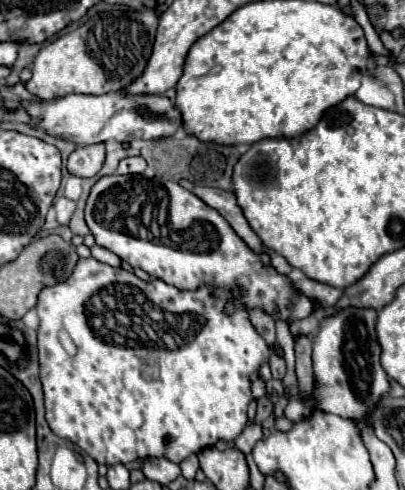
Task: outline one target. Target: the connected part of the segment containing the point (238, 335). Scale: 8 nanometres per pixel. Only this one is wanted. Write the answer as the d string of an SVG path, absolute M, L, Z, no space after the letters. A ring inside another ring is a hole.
M80 258L78 268L74 268L70 280L64 280L62 284L56 284L52 288L44 288L38 296L36 312L40 316L40 328L38 328L38 354L40 354L40 380L44 388L44 404L46 404L46 422L52 428L56 436L68 438L76 446L80 446L86 454L90 454L98 464L126 464L132 460L142 458L168 458L170 462L180 464L186 456L200 452L202 448L214 446L218 440L232 442L248 424L246 408L252 400L250 390L250 376L260 370L260 366L268 360L268 344L264 338L254 330L254 326L248 320L248 312L234 312L234 316L226 316L222 312L222 304L230 300L230 296L238 296L238 292L214 292L210 288L200 288L196 292L178 290L174 286L168 286L162 280L142 282L132 272L126 272L122 268L112 268L108 264L102 264L94 258ZM66 330L72 342L76 344L76 356L68 356L62 344L58 342L58 332Z

